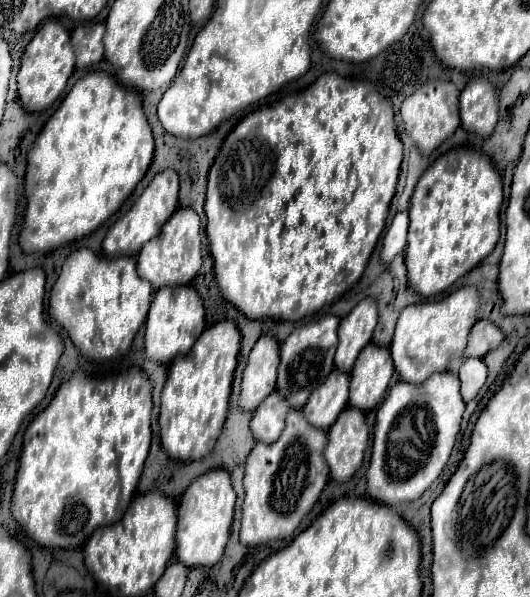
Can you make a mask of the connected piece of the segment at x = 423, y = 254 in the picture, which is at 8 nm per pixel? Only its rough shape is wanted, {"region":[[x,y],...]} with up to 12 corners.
{"region":[[455,148],[415,186],[409,288],[435,296],[499,240],[501,176]]}

